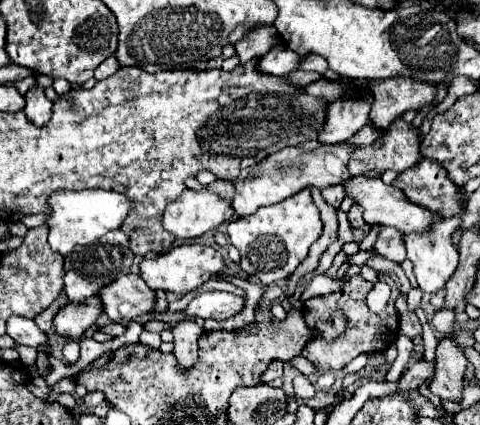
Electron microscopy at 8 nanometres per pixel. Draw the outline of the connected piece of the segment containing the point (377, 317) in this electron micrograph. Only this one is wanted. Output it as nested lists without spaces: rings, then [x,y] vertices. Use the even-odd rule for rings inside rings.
[[[353,275],[353,277],[345,277],[343,279],[343,285],[339,291],[335,293],[329,293],[329,295],[323,295],[323,297],[315,297],[315,299],[309,299],[305,301],[305,307],[303,307],[303,319],[309,327],[313,327],[317,321],[321,319],[327,319],[333,315],[333,311],[341,309],[347,319],[349,319],[349,325],[347,325],[347,331],[343,337],[335,339],[333,343],[325,343],[325,341],[319,341],[319,339],[313,339],[307,349],[303,351],[303,357],[309,359],[321,373],[327,373],[327,371],[341,371],[351,359],[355,359],[357,355],[365,353],[379,353],[383,349],[387,349],[395,337],[397,337],[397,329],[399,329],[399,315],[397,315],[397,309],[395,309],[395,299],[397,299],[397,287],[395,283],[391,281],[391,277],[387,275],[379,275],[379,281],[385,281],[393,287],[393,295],[391,295],[391,301],[389,305],[381,311],[381,313],[371,313],[367,309],[367,303],[365,303],[365,297],[367,297],[367,291],[373,289],[373,283],[365,281],[361,275]]]

